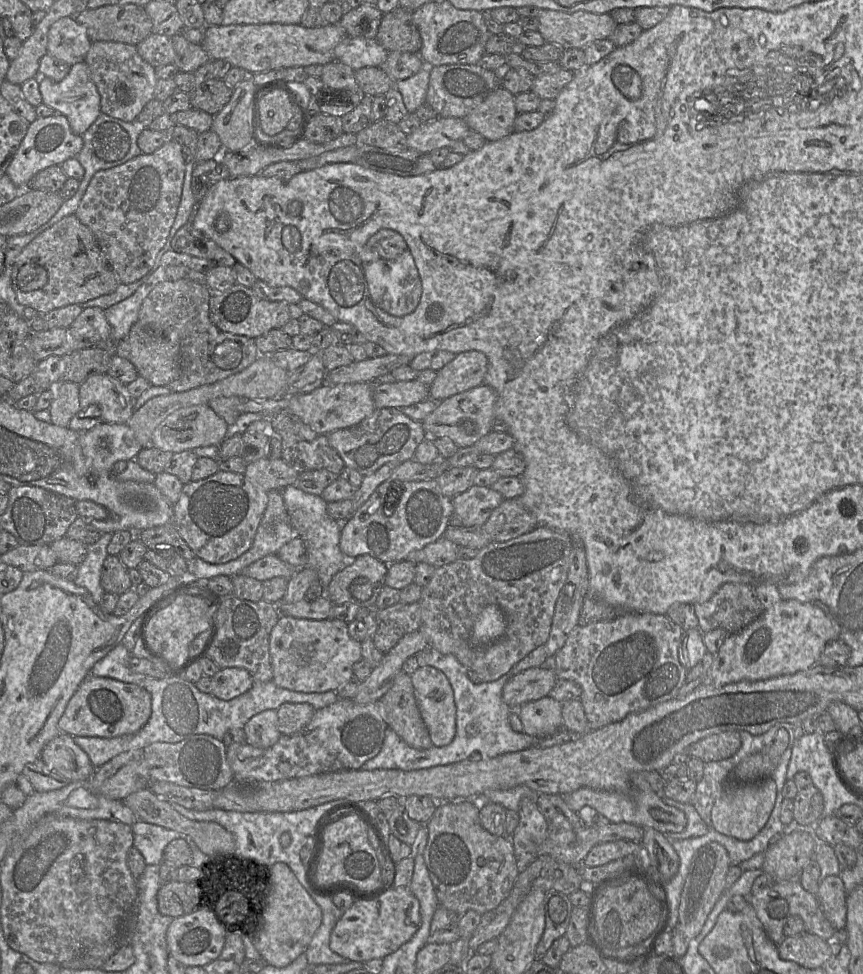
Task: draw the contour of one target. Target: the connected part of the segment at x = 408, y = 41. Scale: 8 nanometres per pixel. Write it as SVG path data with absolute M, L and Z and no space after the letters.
M398 6L383 14L376 41L388 52L419 53L420 33L413 22L413 12Z

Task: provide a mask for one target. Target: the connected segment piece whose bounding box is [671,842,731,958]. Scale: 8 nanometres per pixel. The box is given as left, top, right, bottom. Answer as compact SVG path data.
M718 842L705 844L695 853L680 888L678 920L671 931L675 957L680 958L685 955L691 939L700 930L717 900L725 893L725 879L730 866L728 851Z

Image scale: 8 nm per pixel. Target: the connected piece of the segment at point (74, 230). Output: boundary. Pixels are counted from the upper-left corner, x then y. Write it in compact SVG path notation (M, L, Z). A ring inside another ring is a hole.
M75 214L66 216L34 238L15 258L12 266L12 288L17 301L39 314L70 304L82 304L94 298L113 293L119 283L101 251L94 235Z

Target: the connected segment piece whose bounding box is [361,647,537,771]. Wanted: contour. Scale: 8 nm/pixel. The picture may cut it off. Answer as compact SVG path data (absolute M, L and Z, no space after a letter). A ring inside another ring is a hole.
M427 647L416 654L420 666L431 666L445 674L453 692L456 706L456 735L453 741L443 747L432 746L429 749L418 750L405 743L390 727L385 731L380 752L368 760L361 769L398 769L412 771L440 765L448 765L470 758L493 758L507 753L519 752L536 744L534 737L516 732L509 723L509 716L515 710L502 699L502 690L509 680L509 672L492 682L473 682L468 670L455 656L442 654L438 650Z

